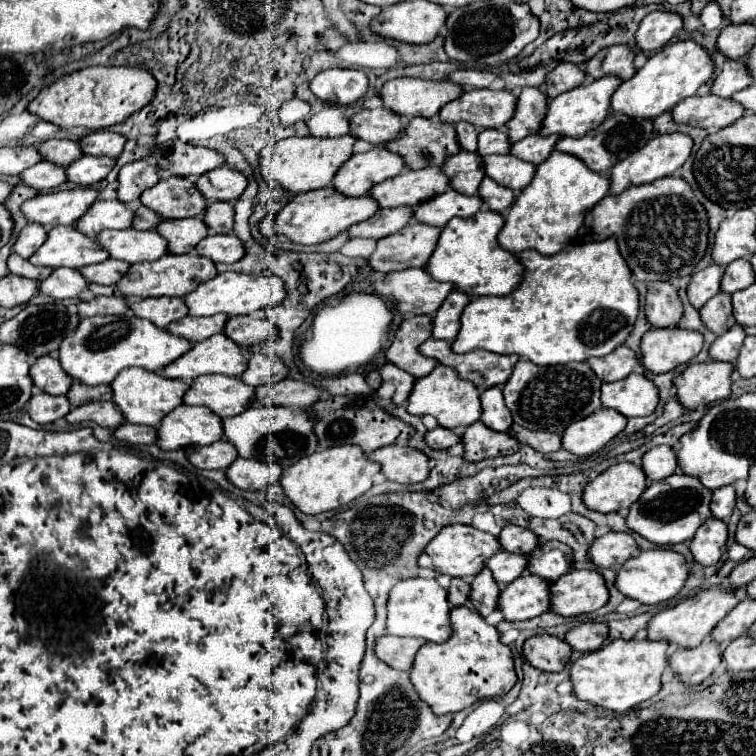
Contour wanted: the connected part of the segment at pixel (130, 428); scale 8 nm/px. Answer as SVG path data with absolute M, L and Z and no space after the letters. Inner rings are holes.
M125 422L123 426L119 426L113 432L115 438L125 440L127 444L143 444L143 446L151 446L157 442L157 428L153 426L137 426L137 424L129 424Z

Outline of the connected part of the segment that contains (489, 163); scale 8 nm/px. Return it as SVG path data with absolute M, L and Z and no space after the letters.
M513 154L505 156L485 156L485 174L513 192L527 188L535 176L535 166L531 162L519 160Z

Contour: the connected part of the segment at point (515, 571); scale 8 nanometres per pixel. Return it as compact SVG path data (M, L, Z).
M497 552L495 556L491 556L487 560L487 568L493 572L493 578L501 584L507 586L509 582L513 582L515 578L519 578L525 568L527 568L527 556L525 554L511 554L511 552Z

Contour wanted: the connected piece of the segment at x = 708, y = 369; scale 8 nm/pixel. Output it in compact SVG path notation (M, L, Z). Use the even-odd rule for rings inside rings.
M711 360L705 364L691 364L675 378L677 398L689 410L695 410L701 404L725 400L731 396L731 374L733 364L729 362Z

